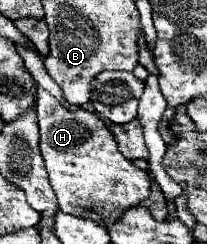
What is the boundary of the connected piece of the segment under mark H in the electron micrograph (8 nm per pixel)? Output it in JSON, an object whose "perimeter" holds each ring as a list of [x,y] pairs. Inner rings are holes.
{"perimeter":[[[16,45],[26,71],[36,83],[36,111],[40,123],[40,153],[50,175],[52,189],[62,213],[92,219],[102,227],[118,219],[118,213],[130,209],[150,195],[150,175],[122,157],[106,123],[92,111],[66,105],[62,91],[44,69],[42,57],[24,45]]]}

